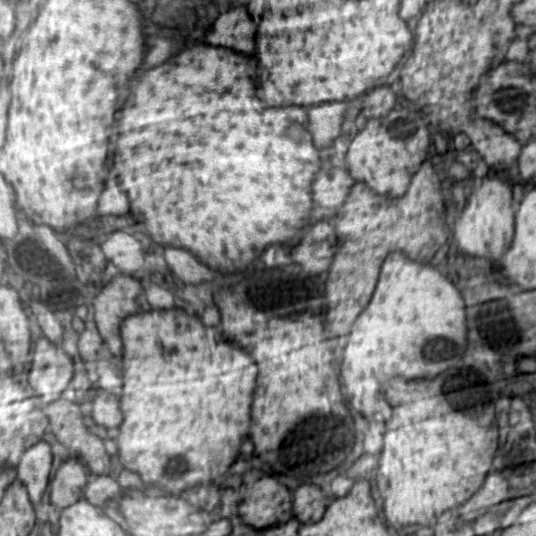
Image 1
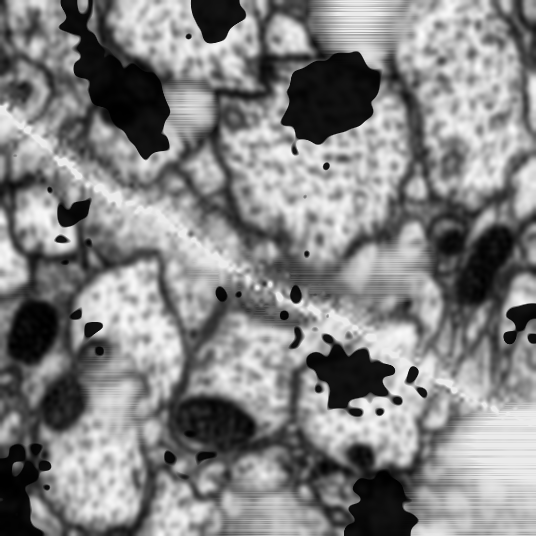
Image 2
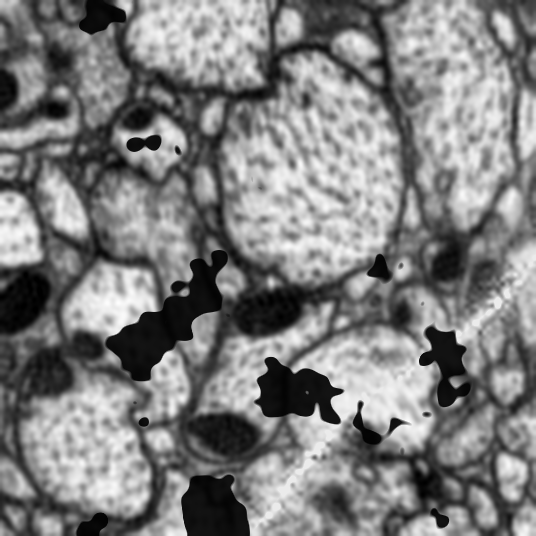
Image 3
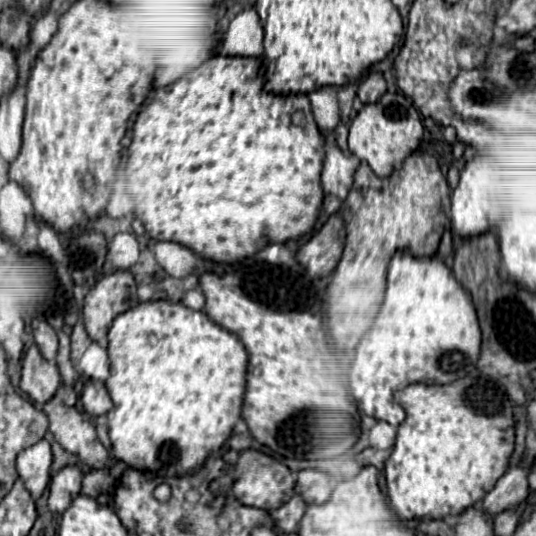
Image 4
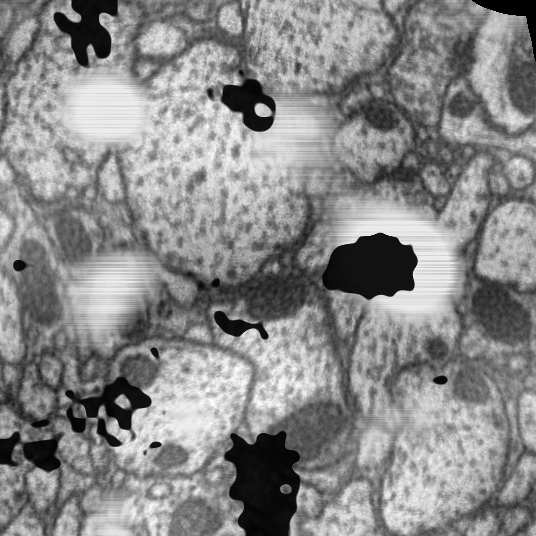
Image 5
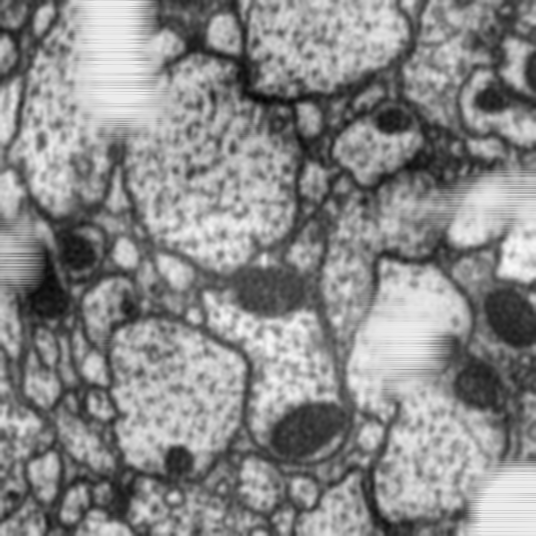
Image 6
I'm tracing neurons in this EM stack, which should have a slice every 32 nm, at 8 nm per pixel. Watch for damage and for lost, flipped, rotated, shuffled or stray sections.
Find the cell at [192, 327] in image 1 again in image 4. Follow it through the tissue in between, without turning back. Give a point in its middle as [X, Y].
[176, 382]

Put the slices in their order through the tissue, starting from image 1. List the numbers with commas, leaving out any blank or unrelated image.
1, 2, 4, 6, 3, 5

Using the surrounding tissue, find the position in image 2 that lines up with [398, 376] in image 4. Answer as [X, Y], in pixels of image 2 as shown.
[142, 364]

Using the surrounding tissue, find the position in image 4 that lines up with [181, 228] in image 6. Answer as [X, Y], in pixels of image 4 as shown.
[179, 218]

